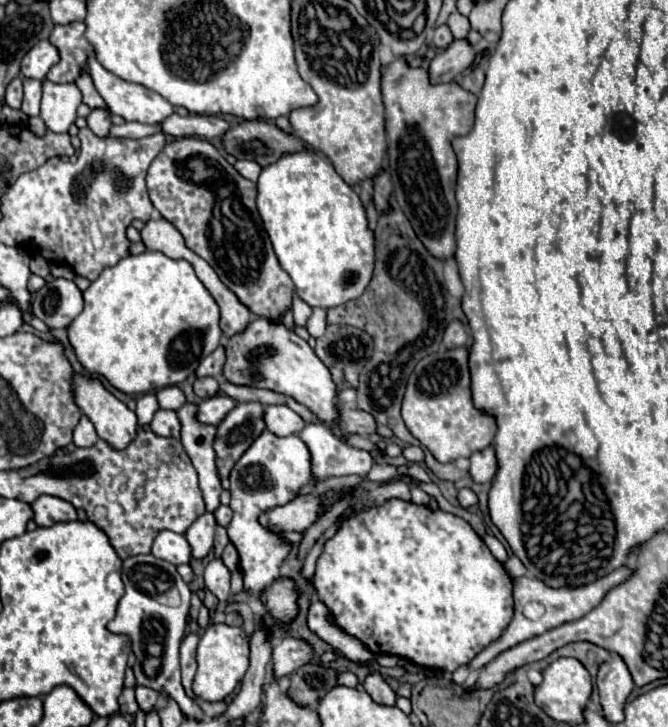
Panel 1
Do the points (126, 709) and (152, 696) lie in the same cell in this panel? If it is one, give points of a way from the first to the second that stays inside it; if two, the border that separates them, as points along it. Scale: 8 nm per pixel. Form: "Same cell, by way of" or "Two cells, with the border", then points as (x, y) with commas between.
Two cells, with the border (135, 687), (134, 694), (136, 695), (137, 703), (139, 704), (140, 710)

